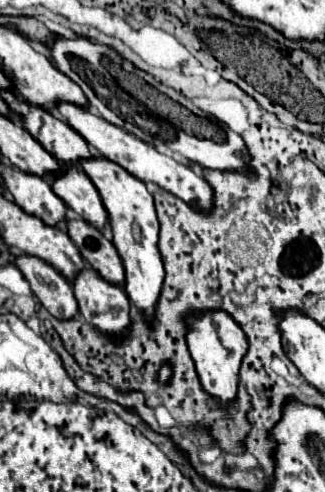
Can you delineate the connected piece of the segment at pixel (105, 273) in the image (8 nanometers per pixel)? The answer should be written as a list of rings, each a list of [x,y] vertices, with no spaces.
[[[67,219],[65,221],[67,227],[67,235],[69,239],[75,243],[75,247],[79,249],[81,257],[109,283],[115,283],[119,287],[123,287],[125,281],[125,269],[121,263],[121,257],[117,255],[115,245],[103,237],[103,233],[83,221],[83,219]]]

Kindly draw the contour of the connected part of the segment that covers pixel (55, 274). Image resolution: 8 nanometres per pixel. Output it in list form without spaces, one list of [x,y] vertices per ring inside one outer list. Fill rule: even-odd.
[[[15,255],[15,265],[29,281],[33,295],[57,319],[71,319],[79,309],[69,281],[47,261],[35,255]]]

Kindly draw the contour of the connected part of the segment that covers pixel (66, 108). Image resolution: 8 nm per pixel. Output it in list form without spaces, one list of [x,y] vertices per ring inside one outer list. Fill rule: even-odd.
[[[63,101],[63,103],[57,103],[57,115],[61,115],[87,143],[91,149],[99,151],[105,159],[121,165],[127,173],[131,173],[133,177],[141,179],[141,181],[151,181],[151,183],[157,183],[159,187],[167,189],[169,193],[181,197],[183,201],[191,203],[191,205],[197,205],[197,207],[203,207],[203,209],[209,209],[211,207],[211,187],[205,183],[203,177],[199,177],[197,173],[193,173],[187,165],[175,161],[173,157],[169,155],[163,155],[159,153],[155,147],[147,145],[145,141],[137,139],[135,135],[127,133],[125,129],[101,119],[99,115],[93,115],[89,109],[85,107],[79,107],[75,103],[69,103],[69,101]]]

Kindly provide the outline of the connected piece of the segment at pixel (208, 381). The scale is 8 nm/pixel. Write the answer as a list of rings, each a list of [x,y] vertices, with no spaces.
[[[195,311],[183,317],[183,323],[187,327],[187,347],[191,353],[191,359],[195,361],[195,369],[199,375],[199,381],[203,389],[211,395],[215,395],[219,401],[227,403],[235,397],[237,393],[237,375],[239,375],[239,365],[243,355],[247,353],[249,341],[243,329],[233,321],[233,317],[223,311]]]

